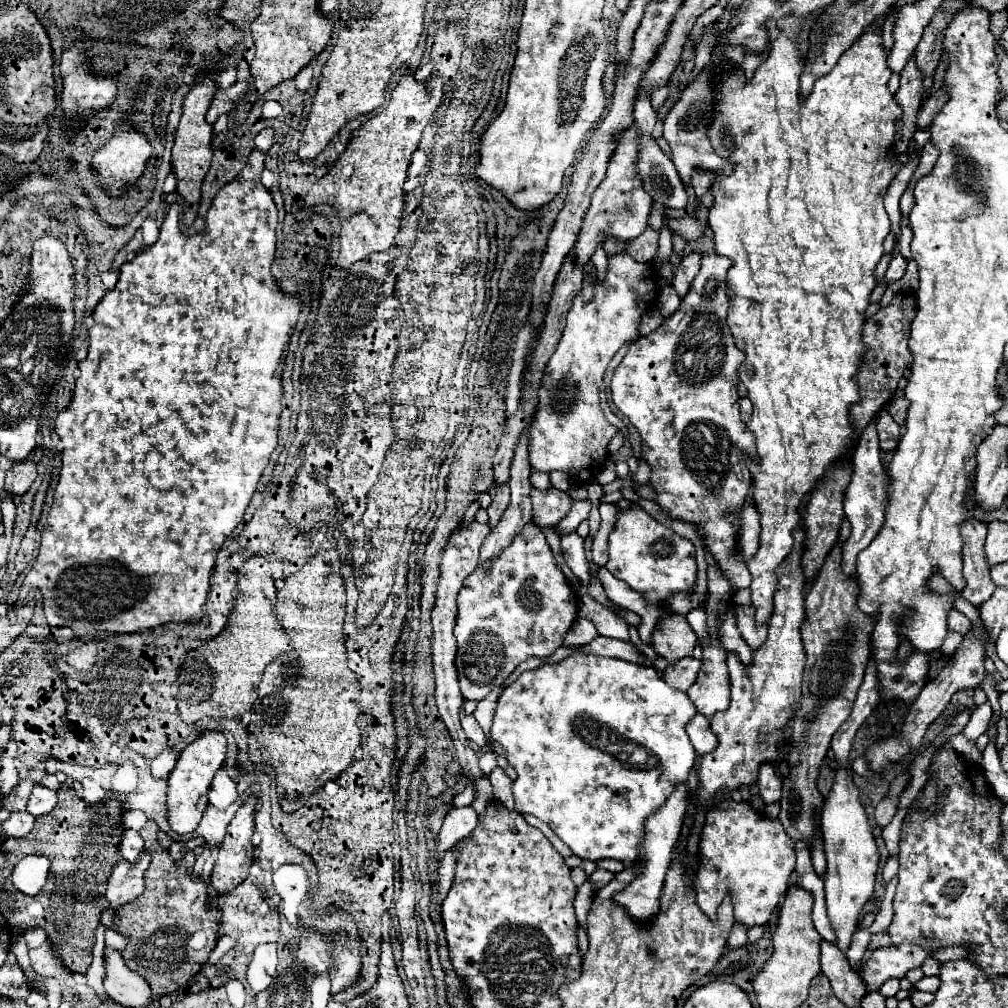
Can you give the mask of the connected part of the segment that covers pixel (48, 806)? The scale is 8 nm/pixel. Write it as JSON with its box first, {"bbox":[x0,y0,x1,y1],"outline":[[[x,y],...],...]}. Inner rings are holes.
{"bbox":[27,785,58,816],"outline":[[[36,785],[32,794],[27,802],[27,811],[32,816],[38,814],[46,814],[50,812],[58,802],[56,791],[50,790],[46,787]]]}

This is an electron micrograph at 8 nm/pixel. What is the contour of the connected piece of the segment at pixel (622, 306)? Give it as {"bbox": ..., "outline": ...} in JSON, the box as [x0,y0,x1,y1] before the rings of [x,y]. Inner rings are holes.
{"bbox":[530,252,660,480],"outline":[[[616,252],[608,256],[608,270],[604,280],[598,278],[586,278],[584,288],[574,298],[574,304],[568,312],[566,318],[566,328],[564,334],[546,364],[544,380],[542,380],[542,392],[538,392],[538,410],[532,422],[530,430],[530,464],[534,472],[552,472],[552,470],[562,470],[562,472],[572,472],[574,480],[592,480],[602,462],[608,458],[608,444],[610,440],[620,432],[616,426],[612,426],[600,406],[600,386],[602,386],[602,376],[606,372],[608,362],[612,356],[624,346],[632,344],[634,340],[640,338],[640,320],[650,308],[650,302],[656,302],[658,292],[660,292],[660,276],[656,272],[656,264],[650,262],[636,262],[628,252]]]}

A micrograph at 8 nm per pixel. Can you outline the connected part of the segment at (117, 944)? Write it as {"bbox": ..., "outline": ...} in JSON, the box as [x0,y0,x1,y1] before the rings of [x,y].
{"bbox":[106,930,128,952],"outline":[[[106,930],[106,946],[122,952],[128,944],[128,938],[124,938],[120,932],[114,932],[114,930]]]}

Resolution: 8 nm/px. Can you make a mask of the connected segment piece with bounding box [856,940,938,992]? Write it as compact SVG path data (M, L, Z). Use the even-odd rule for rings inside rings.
M932 940L902 942L898 946L882 946L872 950L872 956L856 970L868 992L878 992L890 978L904 978L908 970L920 968L938 946Z

